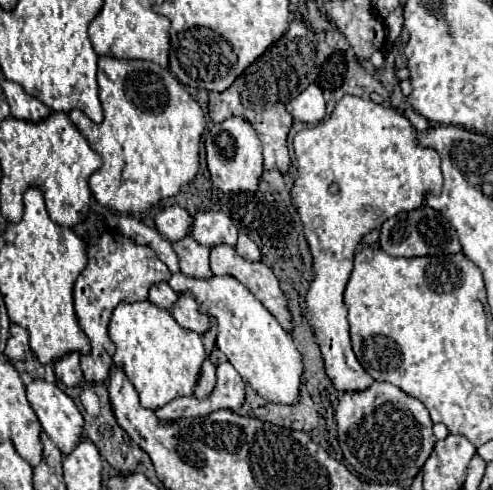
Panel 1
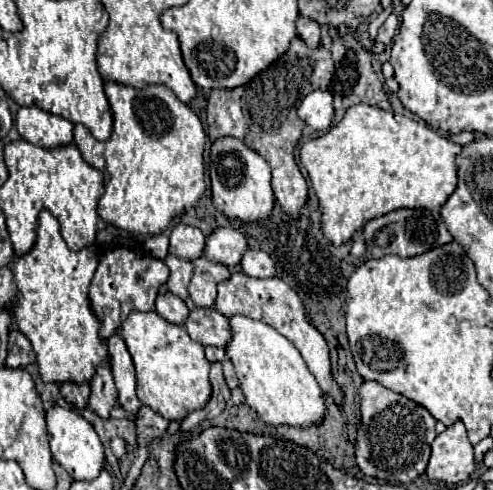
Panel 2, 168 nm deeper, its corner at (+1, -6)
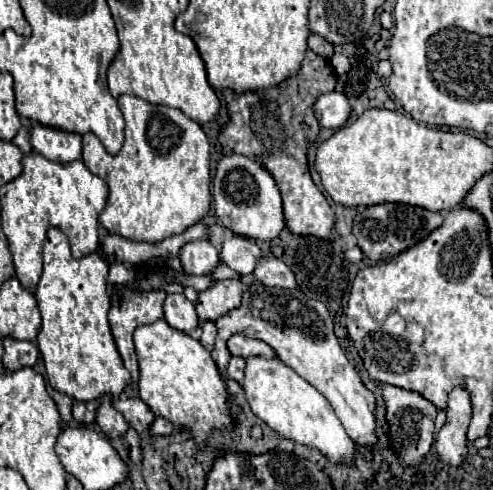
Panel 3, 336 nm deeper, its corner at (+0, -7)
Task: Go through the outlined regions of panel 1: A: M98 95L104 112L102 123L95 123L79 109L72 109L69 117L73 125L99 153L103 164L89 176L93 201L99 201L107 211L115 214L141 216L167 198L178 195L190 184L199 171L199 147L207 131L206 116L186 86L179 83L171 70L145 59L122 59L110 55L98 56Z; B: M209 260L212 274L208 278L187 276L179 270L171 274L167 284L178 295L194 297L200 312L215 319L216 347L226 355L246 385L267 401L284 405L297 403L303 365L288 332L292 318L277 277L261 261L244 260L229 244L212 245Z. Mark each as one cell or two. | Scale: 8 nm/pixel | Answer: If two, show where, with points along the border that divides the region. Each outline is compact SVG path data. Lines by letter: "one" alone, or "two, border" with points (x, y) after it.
A: one
B: two, border (212, 274), (226, 273), (234, 276), (287, 331)

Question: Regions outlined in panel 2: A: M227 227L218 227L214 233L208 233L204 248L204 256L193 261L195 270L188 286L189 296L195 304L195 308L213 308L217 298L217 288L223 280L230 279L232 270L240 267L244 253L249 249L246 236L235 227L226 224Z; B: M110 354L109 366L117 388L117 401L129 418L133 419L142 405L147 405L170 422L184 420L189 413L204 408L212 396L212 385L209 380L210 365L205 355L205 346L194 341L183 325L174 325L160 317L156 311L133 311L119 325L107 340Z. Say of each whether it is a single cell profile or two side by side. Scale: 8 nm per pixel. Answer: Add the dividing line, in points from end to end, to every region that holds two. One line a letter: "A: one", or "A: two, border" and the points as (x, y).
A: two, border (204, 256), (209, 260), (221, 263), (232, 269)
B: two, border (118, 331), (132, 359), (136, 379), (136, 395), (143, 403)

